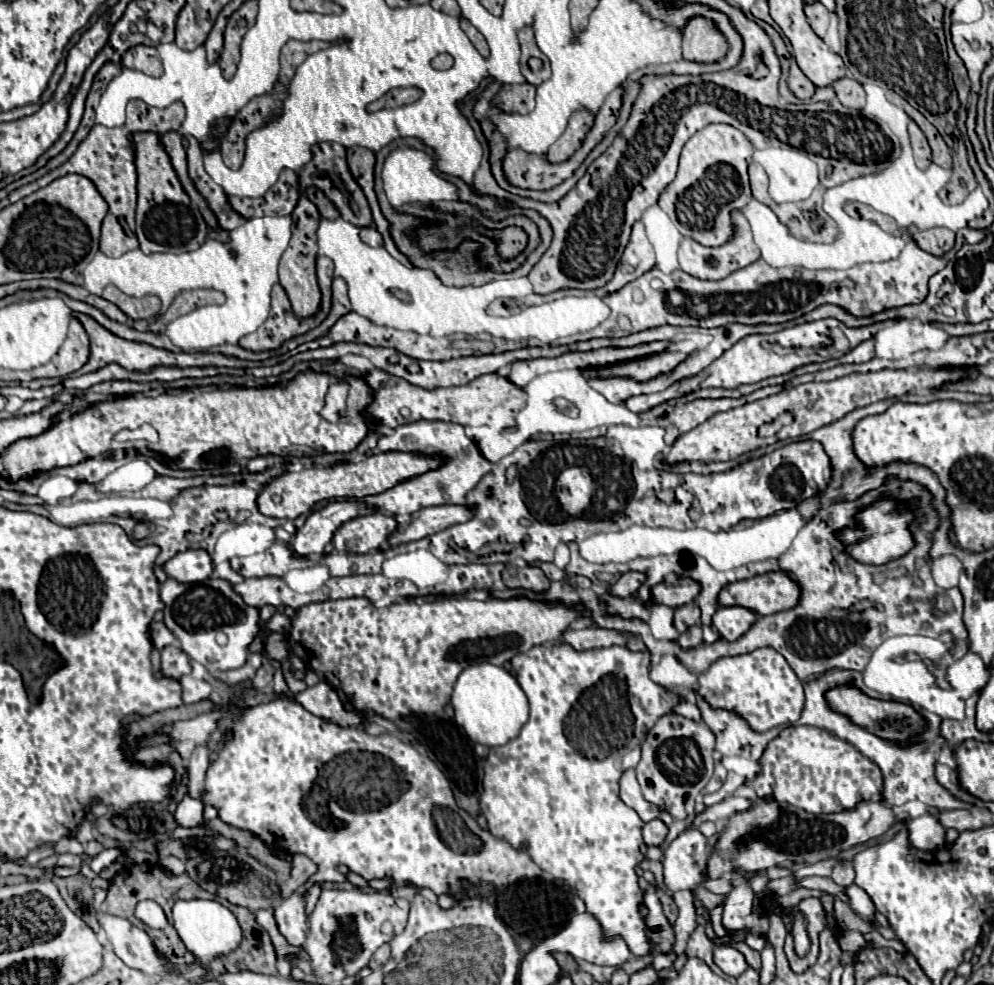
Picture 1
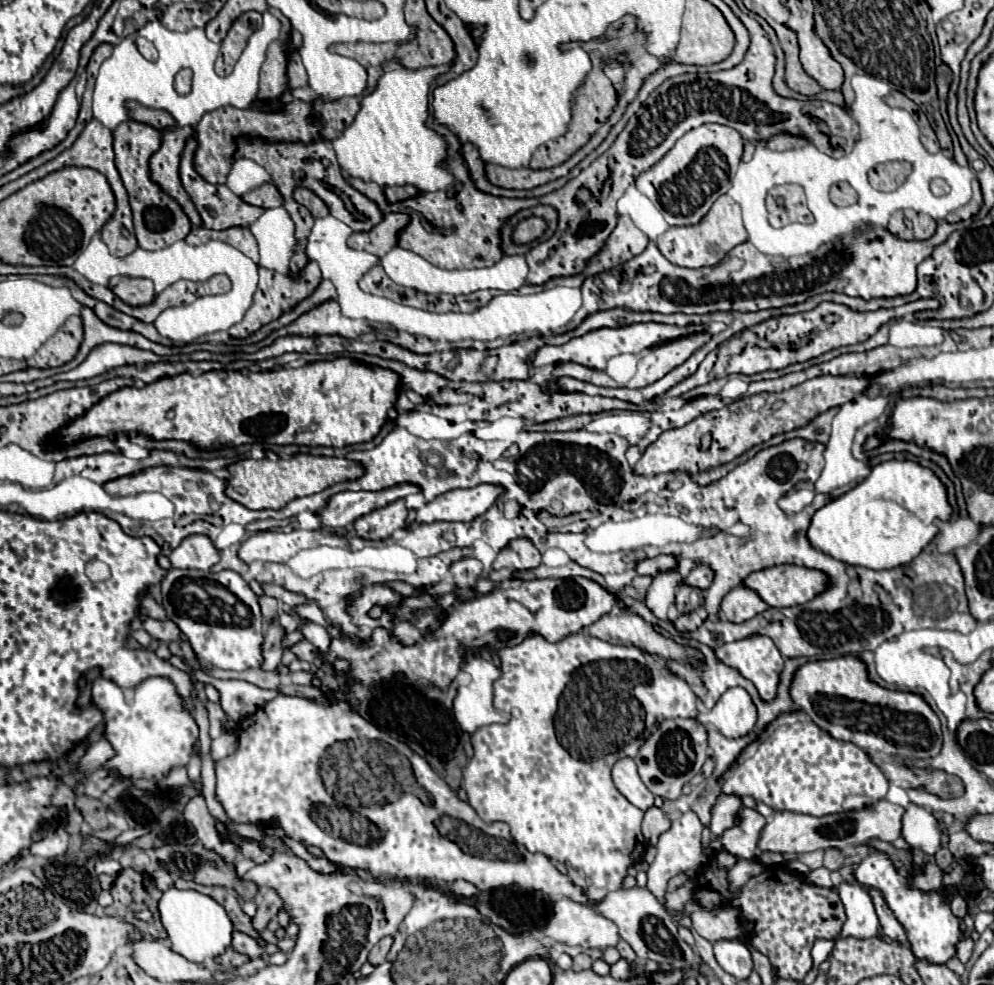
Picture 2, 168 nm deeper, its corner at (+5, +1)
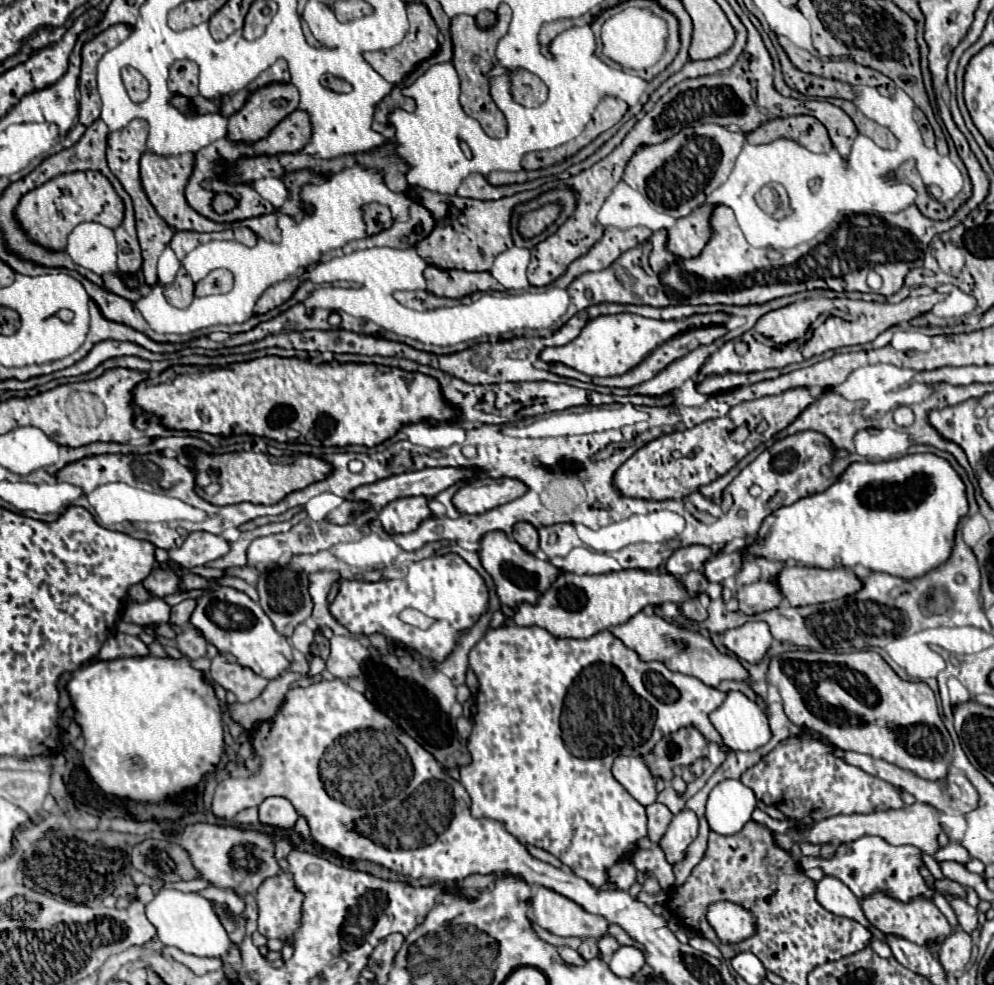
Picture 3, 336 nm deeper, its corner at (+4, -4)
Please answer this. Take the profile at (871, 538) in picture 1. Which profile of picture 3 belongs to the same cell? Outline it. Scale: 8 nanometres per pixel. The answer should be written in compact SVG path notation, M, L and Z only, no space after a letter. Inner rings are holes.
M908 454L896 460L876 462L876 464L854 462L826 492L802 498L792 506L784 506L772 512L764 520L756 544L746 548L746 552L716 554L704 564L702 572L708 582L722 584L724 580L732 578L740 570L742 562L750 556L764 556L782 562L794 560L818 568L832 568L834 560L840 558L846 568L860 564L872 572L886 572L910 580L924 576L928 570L948 560L958 520L966 512L968 512L966 486L960 480L960 476L954 472L954 468L940 456Z

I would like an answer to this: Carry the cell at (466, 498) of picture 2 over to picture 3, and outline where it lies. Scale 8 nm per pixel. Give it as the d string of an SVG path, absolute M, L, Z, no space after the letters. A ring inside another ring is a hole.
M476 478L454 494L452 504L460 514L484 514L520 498L524 492L526 486L512 478Z

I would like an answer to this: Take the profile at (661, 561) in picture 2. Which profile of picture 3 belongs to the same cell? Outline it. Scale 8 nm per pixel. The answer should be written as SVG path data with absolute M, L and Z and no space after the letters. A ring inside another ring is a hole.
M688 546L678 548L662 566L666 574L674 574L676 578L686 576L692 570L700 570L702 564L710 558L710 550L706 546Z

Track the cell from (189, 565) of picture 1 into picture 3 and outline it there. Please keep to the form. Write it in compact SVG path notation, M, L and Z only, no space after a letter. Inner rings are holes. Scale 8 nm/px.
M192 532L180 548L168 550L168 556L180 568L190 570L196 566L206 566L216 558L222 558L224 554L228 554L228 550L230 544L220 536L208 532Z

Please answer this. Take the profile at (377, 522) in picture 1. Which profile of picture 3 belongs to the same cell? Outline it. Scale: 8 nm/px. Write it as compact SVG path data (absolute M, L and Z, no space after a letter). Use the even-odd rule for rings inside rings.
M424 496L394 500L378 512L378 520L388 534L412 532L428 516L430 510L428 510L428 500Z

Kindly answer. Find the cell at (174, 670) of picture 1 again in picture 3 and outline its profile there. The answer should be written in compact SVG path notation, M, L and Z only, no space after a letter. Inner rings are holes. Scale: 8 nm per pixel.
M188 598L188 600L182 600L178 606L172 608L172 612L170 612L170 622L168 622L168 624L170 624L170 626L184 626L184 624L188 624L194 606L196 606L194 600L190 600L190 598Z

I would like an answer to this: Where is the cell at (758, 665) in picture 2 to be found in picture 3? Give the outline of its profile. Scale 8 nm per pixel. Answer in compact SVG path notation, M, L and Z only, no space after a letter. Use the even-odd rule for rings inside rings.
M746 622L744 626L722 634L722 644L728 648L728 652L750 664L762 662L772 646L772 640L774 638L766 622Z

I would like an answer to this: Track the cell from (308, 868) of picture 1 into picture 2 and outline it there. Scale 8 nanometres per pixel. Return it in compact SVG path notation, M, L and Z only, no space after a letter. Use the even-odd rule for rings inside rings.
M263 889L263 895L257 897L257 913L251 919L253 927L259 931L263 925L267 925L281 909L281 899L277 897L277 893L273 893L273 889Z

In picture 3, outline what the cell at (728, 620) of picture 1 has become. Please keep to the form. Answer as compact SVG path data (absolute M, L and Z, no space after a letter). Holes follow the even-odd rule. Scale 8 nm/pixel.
M758 580L758 582L752 582L752 584L738 588L736 600L740 604L742 614L754 616L754 614L778 608L782 602L782 596L772 580L768 580L768 582Z

